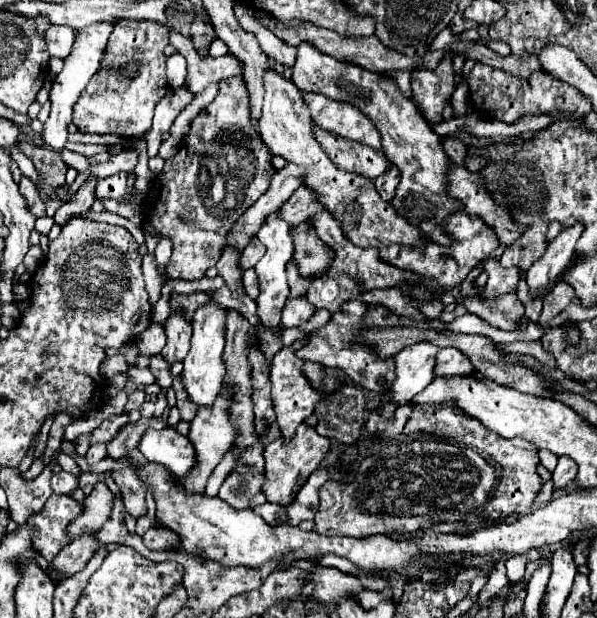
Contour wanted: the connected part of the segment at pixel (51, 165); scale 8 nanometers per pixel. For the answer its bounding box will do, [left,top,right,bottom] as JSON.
[17,142,67,202]

